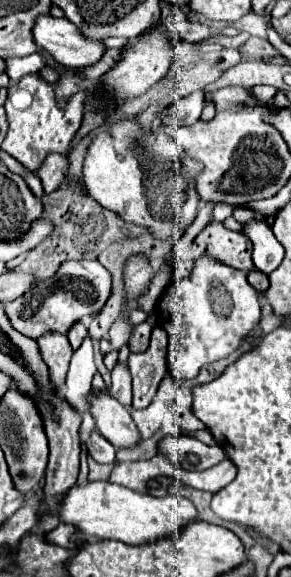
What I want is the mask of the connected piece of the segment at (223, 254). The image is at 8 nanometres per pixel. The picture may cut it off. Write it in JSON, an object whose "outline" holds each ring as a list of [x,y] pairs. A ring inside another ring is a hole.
{"outline":[[[211,222],[193,240],[187,256],[183,260],[175,262],[173,280],[185,278],[185,274],[189,274],[193,268],[193,260],[201,254],[209,254],[215,260],[223,260],[223,264],[229,264],[229,266],[245,270],[245,272],[255,270],[253,260],[251,260],[249,238],[243,236],[243,232],[231,232],[223,224]]]}

